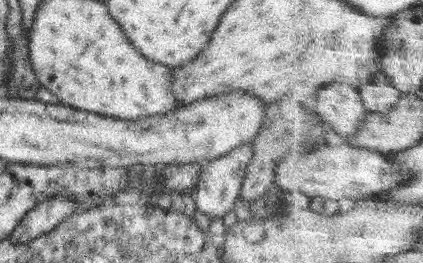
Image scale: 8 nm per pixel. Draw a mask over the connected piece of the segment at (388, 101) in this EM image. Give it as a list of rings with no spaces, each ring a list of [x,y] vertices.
[[[376,77],[368,85],[360,87],[364,103],[372,112],[390,112],[402,99],[405,92],[398,89],[392,82],[388,83],[381,77]]]

